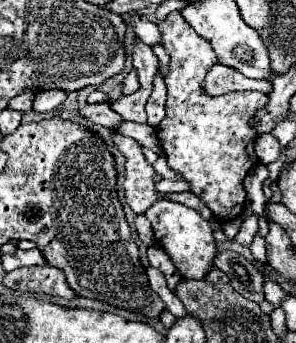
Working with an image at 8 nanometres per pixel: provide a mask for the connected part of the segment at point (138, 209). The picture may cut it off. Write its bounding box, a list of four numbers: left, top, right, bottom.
[113,132,157,214]

